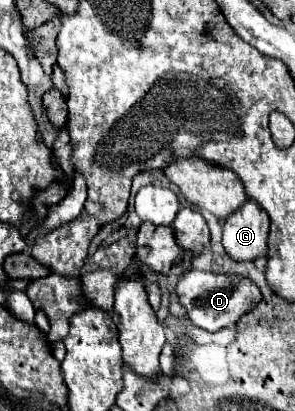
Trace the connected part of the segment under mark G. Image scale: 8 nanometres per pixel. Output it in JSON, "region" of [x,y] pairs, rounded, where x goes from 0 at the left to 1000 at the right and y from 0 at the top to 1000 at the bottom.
{"region":[[[837,489],[769,528],[756,547],[756,601],[803,635],[858,635],[905,611],[912,528],[864,494]]]}

